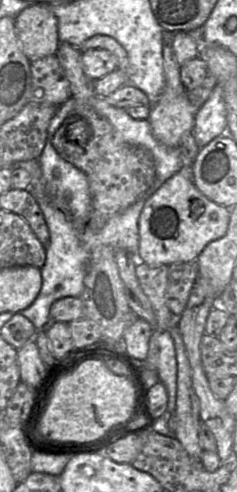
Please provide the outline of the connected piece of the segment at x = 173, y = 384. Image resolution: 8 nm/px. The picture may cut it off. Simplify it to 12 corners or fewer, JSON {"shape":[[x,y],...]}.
{"shape":[[169,331],[159,336],[158,376],[168,392],[167,411],[174,413],[177,358]]}

